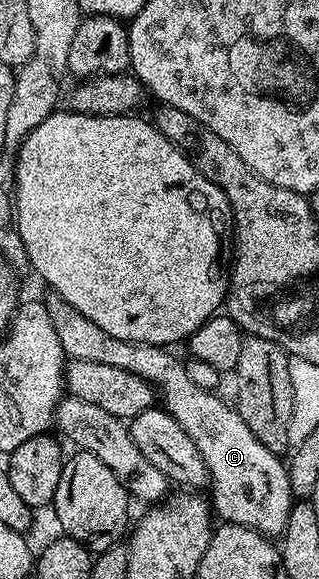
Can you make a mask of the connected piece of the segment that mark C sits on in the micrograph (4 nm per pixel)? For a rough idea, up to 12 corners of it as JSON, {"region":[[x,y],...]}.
{"region":[[56,294],[68,359],[125,368],[205,460],[216,519],[282,535],[284,459],[170,349],[117,340]]}

